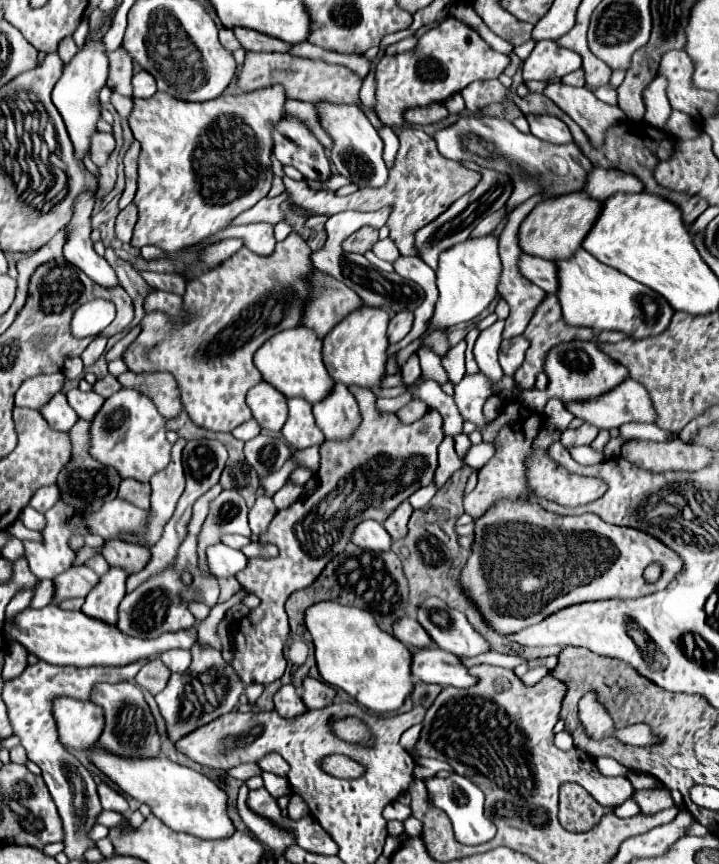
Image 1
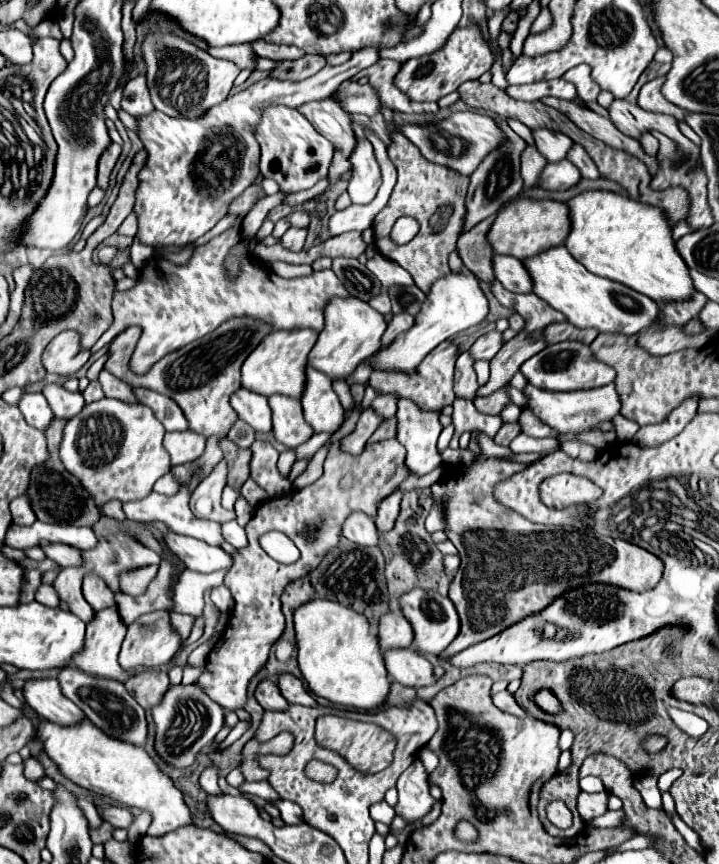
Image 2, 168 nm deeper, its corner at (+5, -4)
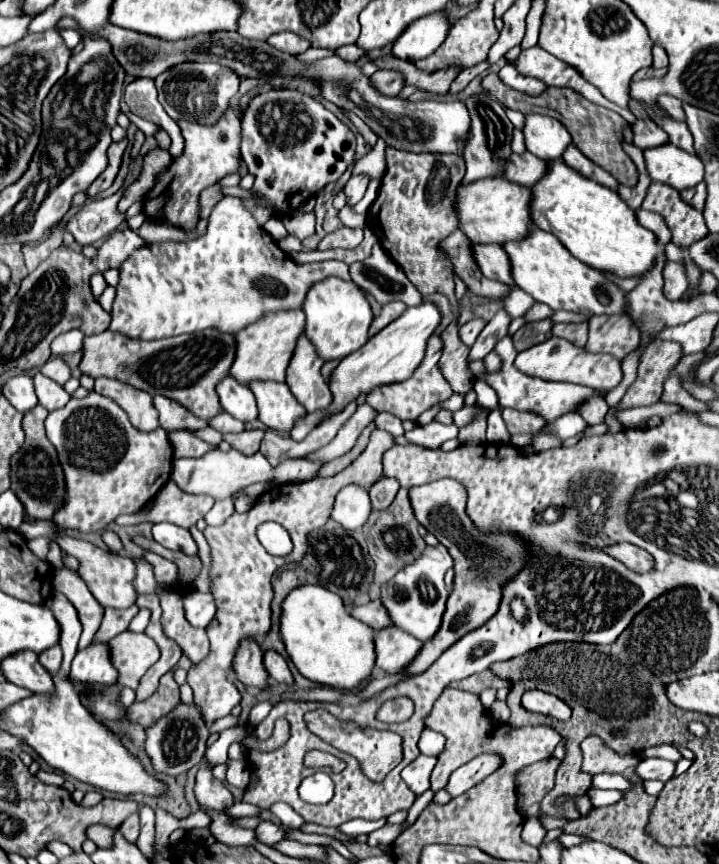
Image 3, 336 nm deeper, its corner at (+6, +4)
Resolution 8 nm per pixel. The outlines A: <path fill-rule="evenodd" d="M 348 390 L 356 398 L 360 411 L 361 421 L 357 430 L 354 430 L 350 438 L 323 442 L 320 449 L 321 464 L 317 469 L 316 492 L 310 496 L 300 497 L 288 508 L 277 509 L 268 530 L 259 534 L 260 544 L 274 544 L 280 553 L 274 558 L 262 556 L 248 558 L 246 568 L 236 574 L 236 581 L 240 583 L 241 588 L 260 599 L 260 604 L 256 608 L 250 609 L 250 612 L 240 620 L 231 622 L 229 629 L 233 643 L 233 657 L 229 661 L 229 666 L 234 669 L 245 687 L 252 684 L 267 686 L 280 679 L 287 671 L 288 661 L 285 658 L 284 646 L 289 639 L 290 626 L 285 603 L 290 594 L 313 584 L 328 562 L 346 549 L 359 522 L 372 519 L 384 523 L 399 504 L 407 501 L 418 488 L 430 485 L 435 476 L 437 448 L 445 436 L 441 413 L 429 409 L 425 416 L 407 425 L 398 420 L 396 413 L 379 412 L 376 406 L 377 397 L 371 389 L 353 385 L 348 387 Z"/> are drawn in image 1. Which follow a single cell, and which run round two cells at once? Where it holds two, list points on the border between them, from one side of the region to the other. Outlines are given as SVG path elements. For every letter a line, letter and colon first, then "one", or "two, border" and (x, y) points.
A: one

